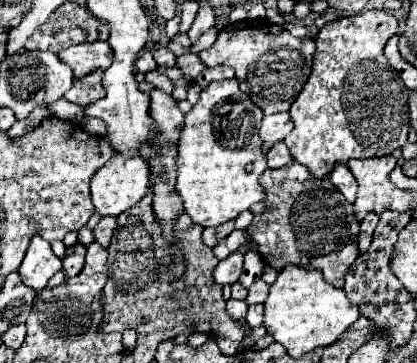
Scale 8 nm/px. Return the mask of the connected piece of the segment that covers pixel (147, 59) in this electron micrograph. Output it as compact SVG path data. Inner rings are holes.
M144 52L140 58L138 58L138 62L136 62L136 68L140 70L140 72L150 72L150 70L154 70L156 68L156 62L154 62L154 58L152 58L152 52Z

